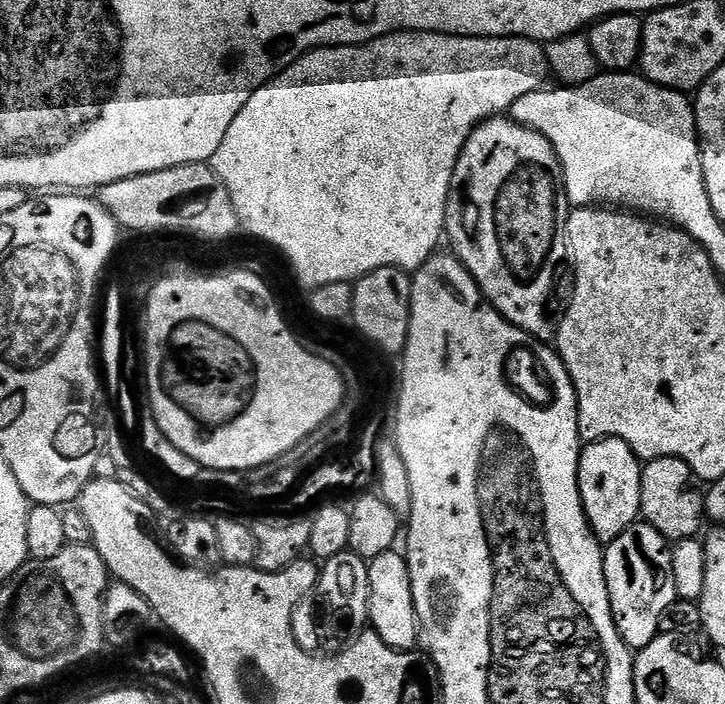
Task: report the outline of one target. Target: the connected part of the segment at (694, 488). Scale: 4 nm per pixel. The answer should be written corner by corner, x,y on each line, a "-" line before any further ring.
667,456
647,461
640,473
640,516
643,523
654,526
654,530
658,530
658,534
662,534
664,539
669,542
693,539
697,535
696,531
699,530
700,523
705,523
706,520
705,493
702,488
700,492
699,486
701,487
698,483
698,477
692,473
692,467
678,458

